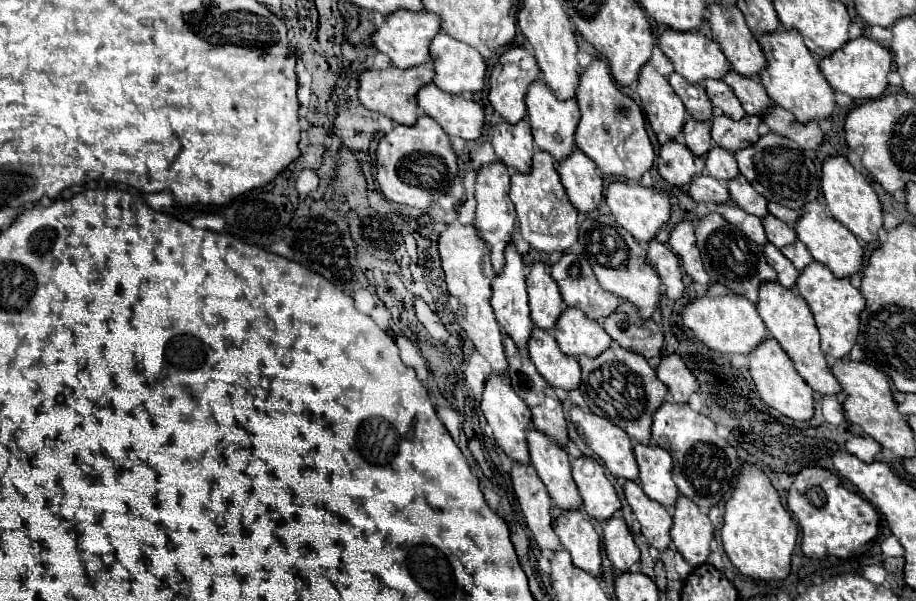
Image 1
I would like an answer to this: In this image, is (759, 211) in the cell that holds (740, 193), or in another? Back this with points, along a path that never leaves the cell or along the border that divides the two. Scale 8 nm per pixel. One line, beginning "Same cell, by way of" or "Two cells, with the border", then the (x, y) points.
Same cell, by way of (753, 208)

